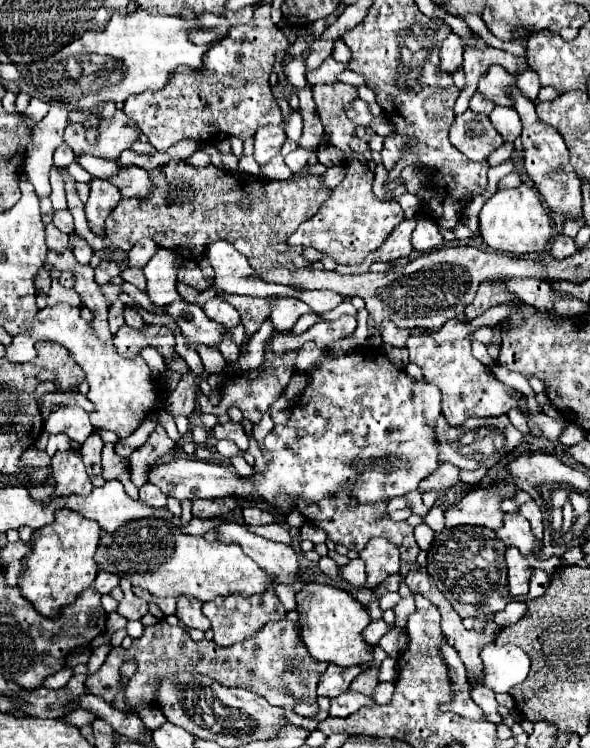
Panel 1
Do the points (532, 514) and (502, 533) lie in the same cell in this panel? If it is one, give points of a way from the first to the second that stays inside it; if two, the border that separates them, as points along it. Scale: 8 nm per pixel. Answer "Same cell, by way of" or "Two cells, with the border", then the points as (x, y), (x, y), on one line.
Two cells, with the border (519, 511), (530, 523), (532, 534), (534, 534), (536, 540), (541, 542)

